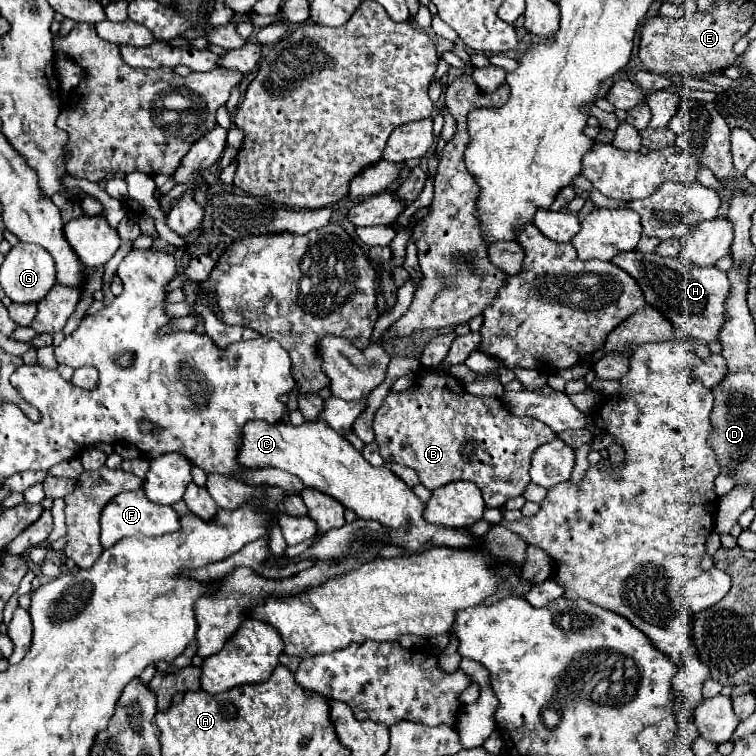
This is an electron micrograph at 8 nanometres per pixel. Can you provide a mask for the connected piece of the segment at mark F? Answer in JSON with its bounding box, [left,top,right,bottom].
[101,490,181,548]

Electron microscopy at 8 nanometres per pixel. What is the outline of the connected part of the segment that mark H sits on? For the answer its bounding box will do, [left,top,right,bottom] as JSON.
[611,250,731,344]

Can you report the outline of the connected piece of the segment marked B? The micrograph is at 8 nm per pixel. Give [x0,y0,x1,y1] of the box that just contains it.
[373,370,557,508]

